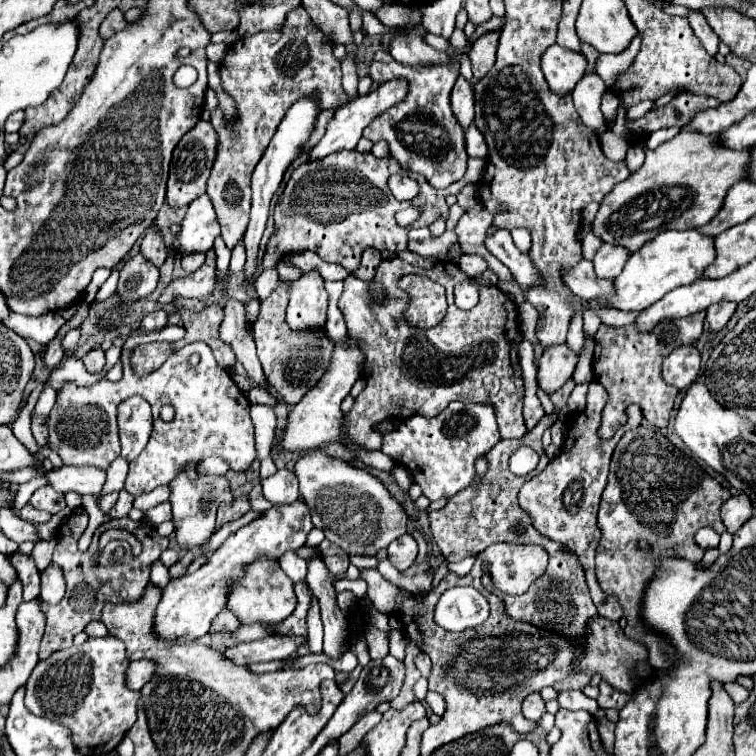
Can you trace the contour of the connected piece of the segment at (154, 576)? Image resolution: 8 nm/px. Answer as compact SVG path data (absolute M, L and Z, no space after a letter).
M157 560L152 565L150 581L161 590L163 590L170 582L169 569L165 567L160 560Z

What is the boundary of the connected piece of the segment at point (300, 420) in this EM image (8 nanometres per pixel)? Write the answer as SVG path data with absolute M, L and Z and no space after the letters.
M352 336L348 338L348 348L344 348L342 344L334 344L330 368L318 380L318 384L314 388L310 388L304 394L304 398L292 408L288 426L286 426L286 438L282 440L282 450L274 450L272 454L284 454L284 452L294 452L294 450L306 452L306 450L314 450L314 448L320 448L330 442L340 442L340 430L338 430L338 426L342 422L340 402L350 394L350 388L362 376L364 358L366 356L360 350L360 342Z

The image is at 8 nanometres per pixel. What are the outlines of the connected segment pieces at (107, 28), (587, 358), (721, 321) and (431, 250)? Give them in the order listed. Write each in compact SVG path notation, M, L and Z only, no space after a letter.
M120 8L112 10L112 12L106 16L106 22L102 22L102 26L100 26L100 36L102 36L102 40L108 40L114 32L122 30L124 26L126 26L126 20L124 20L122 10L120 10Z
M586 338L586 346L582 352L582 358L578 358L578 366L574 370L574 382L576 384L584 384L584 382L592 382L594 374L592 374L592 354L594 354L594 340Z
M718 302L718 304L712 304L708 310L706 310L706 322L708 322L708 330L712 334L716 334L718 330L722 330L728 320L732 318L736 310L736 304L734 302Z
M444 232L440 238L428 238L428 240L410 240L408 250L420 254L420 256L432 256L432 258L444 258L448 248L456 242L454 232Z

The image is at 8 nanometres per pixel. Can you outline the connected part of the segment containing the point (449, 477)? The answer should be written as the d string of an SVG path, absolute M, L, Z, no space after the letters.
M452 402L442 414L430 420L422 416L406 418L406 422L402 422L394 432L382 436L380 450L394 458L396 464L406 466L412 472L412 480L422 488L422 494L436 502L477 485L474 462L498 440L498 424L490 404Z

